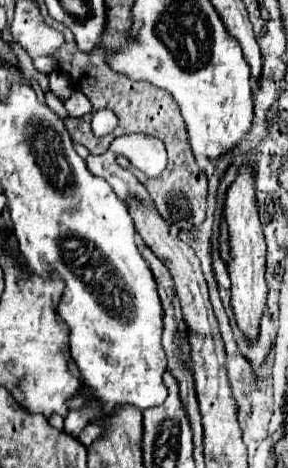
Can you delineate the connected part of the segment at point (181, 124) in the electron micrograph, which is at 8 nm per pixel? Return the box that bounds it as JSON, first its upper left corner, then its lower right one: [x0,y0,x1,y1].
[45,19,207,229]

